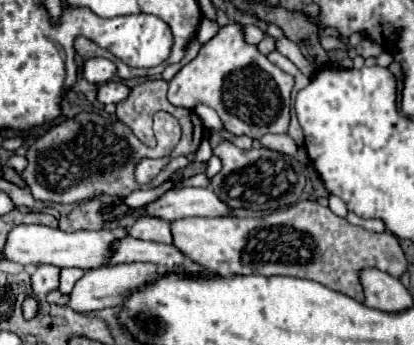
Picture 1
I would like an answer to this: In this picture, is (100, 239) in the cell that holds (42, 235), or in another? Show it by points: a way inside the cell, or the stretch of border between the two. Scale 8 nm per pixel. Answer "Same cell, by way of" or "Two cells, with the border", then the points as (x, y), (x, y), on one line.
Same cell, by way of (71, 240)

